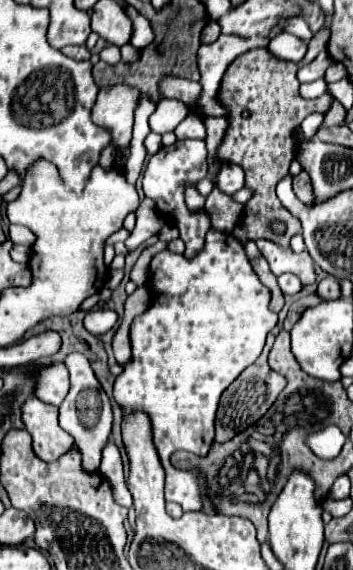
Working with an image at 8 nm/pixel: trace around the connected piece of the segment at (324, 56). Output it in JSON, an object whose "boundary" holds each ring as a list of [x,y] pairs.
{"boundary":[[[327,51],[319,53],[311,63],[299,67],[299,71],[297,71],[299,83],[309,83],[309,81],[315,81],[315,79],[323,77],[323,75],[325,75],[325,69],[329,67],[329,63],[331,63],[329,53],[327,53]]]}

